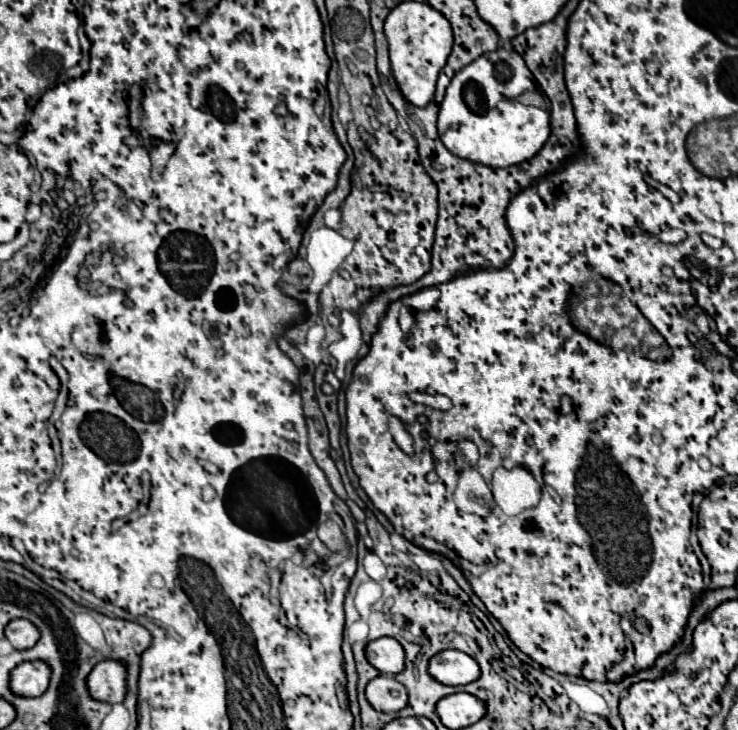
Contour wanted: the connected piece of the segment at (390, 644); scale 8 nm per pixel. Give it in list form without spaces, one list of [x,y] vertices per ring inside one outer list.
[[[378,638],[366,646],[368,662],[382,674],[398,674],[404,670],[406,652],[402,644],[394,638]]]

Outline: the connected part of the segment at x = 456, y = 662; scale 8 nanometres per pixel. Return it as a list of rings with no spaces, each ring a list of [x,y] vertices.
[[[444,650],[430,660],[430,676],[448,686],[470,684],[480,678],[480,666],[460,650]]]

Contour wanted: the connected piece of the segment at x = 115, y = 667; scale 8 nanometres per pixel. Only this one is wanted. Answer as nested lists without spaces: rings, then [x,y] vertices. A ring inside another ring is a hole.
[[[102,660],[90,672],[90,694],[96,700],[106,700],[110,704],[122,702],[126,698],[126,664],[120,660]]]

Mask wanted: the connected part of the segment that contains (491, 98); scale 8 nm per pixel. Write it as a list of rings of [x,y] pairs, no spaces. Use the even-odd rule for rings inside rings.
[[[488,54],[462,68],[446,88],[438,112],[438,134],[444,146],[470,162],[508,168],[532,160],[550,136],[550,108],[520,104],[518,96],[534,90],[532,74],[520,54],[510,54],[510,62],[494,62]]]

